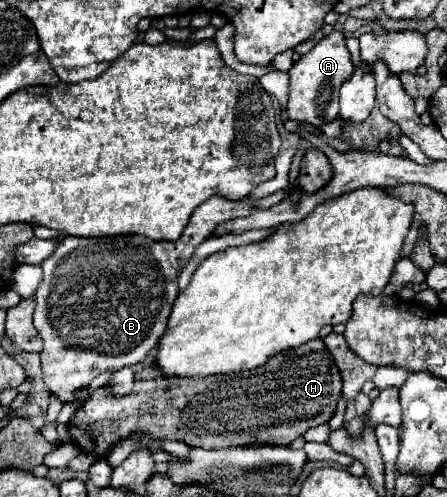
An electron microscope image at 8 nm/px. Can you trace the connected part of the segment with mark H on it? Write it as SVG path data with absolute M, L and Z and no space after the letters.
M320 338L310 340L298 348L284 350L272 356L264 366L236 376L204 376L204 378L168 378L154 364L134 376L134 388L126 396L114 396L110 386L100 386L92 396L78 408L68 424L70 440L94 458L106 458L114 446L118 446L132 432L144 432L160 440L180 440L188 446L204 450L228 448L228 446L250 446L250 444L278 444L286 446L308 428L320 426L332 418L336 404L342 398L340 374L336 370L332 354L326 350Z

